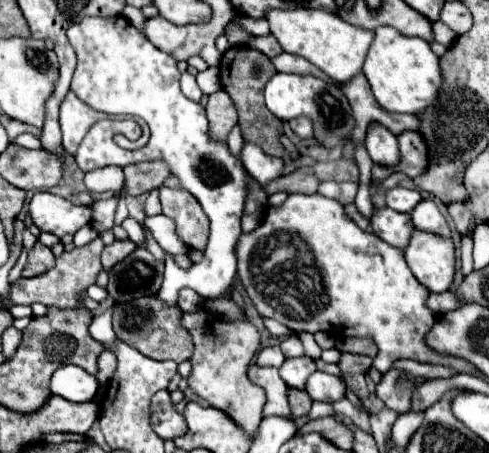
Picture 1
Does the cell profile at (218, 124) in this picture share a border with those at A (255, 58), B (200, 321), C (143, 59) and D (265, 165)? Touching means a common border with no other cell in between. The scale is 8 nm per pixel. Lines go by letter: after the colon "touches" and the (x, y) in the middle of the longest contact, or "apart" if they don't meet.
A: touches (233, 104)
B: apart
C: touches (208, 127)
D: apart

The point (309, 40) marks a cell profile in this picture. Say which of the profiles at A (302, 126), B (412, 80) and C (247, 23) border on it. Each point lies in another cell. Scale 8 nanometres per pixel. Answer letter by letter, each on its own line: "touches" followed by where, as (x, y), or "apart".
A: apart
B: touches (368, 50)
C: touches (268, 26)

